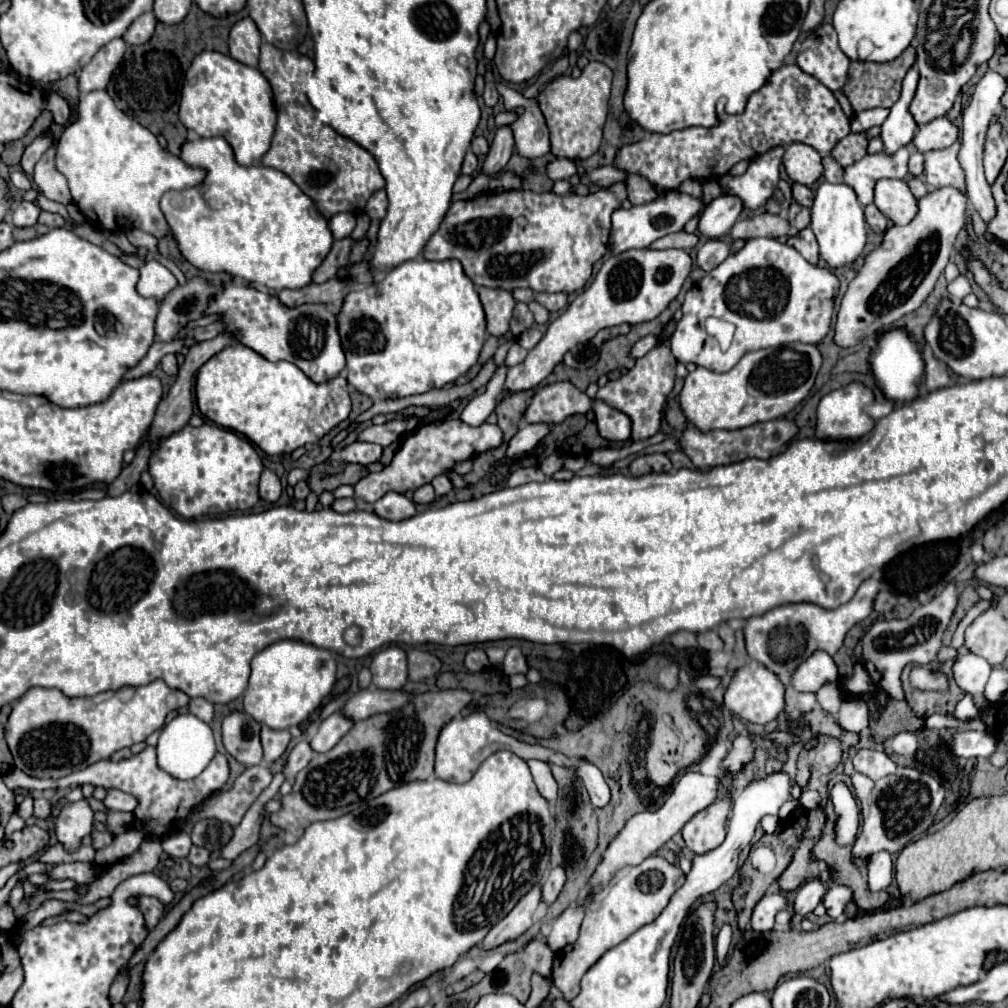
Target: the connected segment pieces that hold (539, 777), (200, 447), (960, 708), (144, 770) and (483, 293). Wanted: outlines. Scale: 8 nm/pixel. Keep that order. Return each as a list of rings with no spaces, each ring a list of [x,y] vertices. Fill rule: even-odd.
[[[535,760],[535,762],[527,762],[529,764],[529,770],[533,774],[533,780],[539,788],[539,794],[549,802],[549,806],[555,804],[555,798],[557,798],[557,782],[553,780],[553,774],[549,772],[549,766],[541,760]]]
[[[215,424],[181,428],[159,440],[149,458],[149,472],[163,504],[183,518],[217,516],[253,508],[259,500],[261,470],[261,458],[251,442]]]
[[[965,694],[963,700],[961,700],[961,702],[957,704],[957,708],[955,708],[955,716],[961,718],[961,720],[965,720],[965,718],[975,718],[979,712],[981,712],[981,708],[973,702],[973,696],[971,696],[971,694]]]
[[[145,746],[139,754],[133,754],[131,758],[123,758],[119,762],[113,760],[101,760],[91,764],[85,770],[73,772],[67,778],[73,778],[75,784],[93,784],[93,786],[103,786],[103,788],[119,788],[131,796],[137,798],[137,808],[133,810],[135,822],[143,822],[143,830],[147,832],[149,838],[163,840],[175,832],[179,832],[179,826],[183,820],[189,818],[189,814],[203,804],[211,794],[223,790],[223,786],[229,780],[229,760],[221,752],[217,752],[211,760],[211,764],[195,778],[191,780],[177,780],[169,776],[165,770],[157,766],[157,754],[155,746]]]
[[[477,288],[477,294],[487,316],[487,332],[491,336],[505,336],[509,332],[511,312],[515,308],[513,294],[495,288]]]

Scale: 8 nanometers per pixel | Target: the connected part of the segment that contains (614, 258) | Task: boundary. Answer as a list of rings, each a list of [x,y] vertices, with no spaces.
[[[627,250],[621,254],[611,254],[589,288],[585,288],[569,308],[549,324],[541,342],[529,350],[529,356],[517,364],[507,368],[505,388],[531,390],[539,382],[543,382],[553,368],[563,360],[565,352],[569,352],[579,342],[589,342],[599,330],[619,324],[639,324],[657,318],[671,300],[679,294],[685,278],[689,276],[693,266],[691,256],[685,250]]]

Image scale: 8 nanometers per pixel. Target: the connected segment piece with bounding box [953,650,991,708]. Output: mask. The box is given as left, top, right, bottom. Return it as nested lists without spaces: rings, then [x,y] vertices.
[[[959,650],[957,660],[953,662],[953,680],[957,682],[957,686],[961,690],[971,692],[975,696],[975,702],[979,702],[983,708],[985,708],[985,704],[983,704],[981,694],[987,684],[989,672],[991,672],[989,662],[967,650]]]

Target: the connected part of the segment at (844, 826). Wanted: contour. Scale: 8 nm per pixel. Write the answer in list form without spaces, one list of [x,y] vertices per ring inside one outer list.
[[[837,782],[829,794],[833,806],[835,806],[835,814],[837,814],[837,822],[835,822],[835,840],[839,846],[849,846],[855,842],[857,836],[857,828],[859,828],[859,806],[855,796],[851,794],[851,790],[843,784]]]

